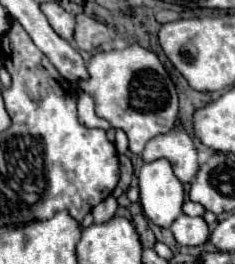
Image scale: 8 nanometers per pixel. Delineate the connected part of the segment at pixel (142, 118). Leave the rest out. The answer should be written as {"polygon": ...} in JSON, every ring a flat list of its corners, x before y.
{"polygon":[[131,44,125,50,101,50,91,56,87,70,91,78,83,82,81,88,95,100,95,114,127,134,129,150,133,154,141,154,147,140,169,132,175,124,179,106,177,90,153,52,139,44]]}

